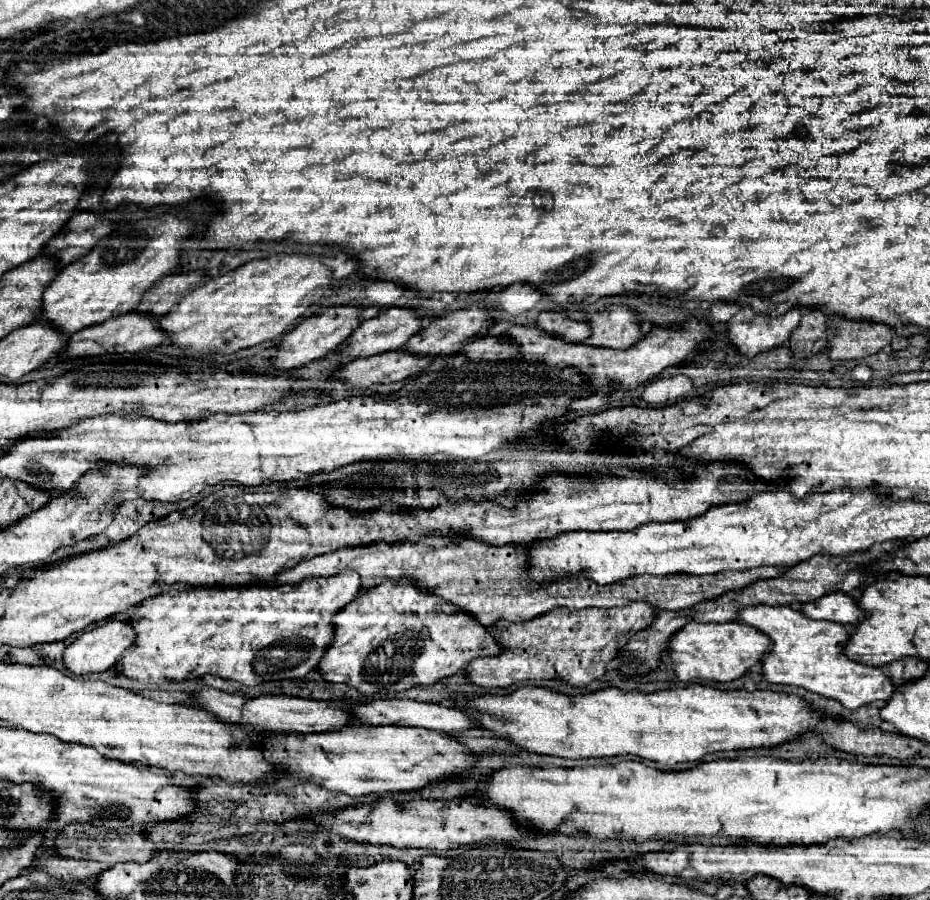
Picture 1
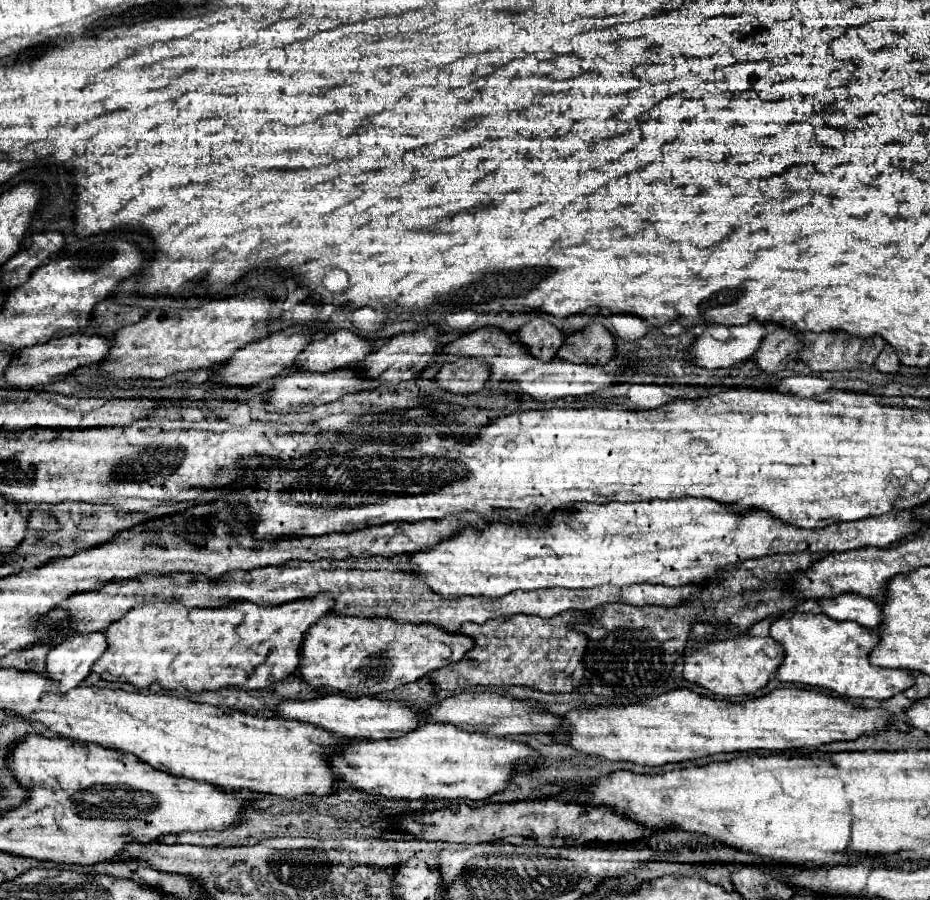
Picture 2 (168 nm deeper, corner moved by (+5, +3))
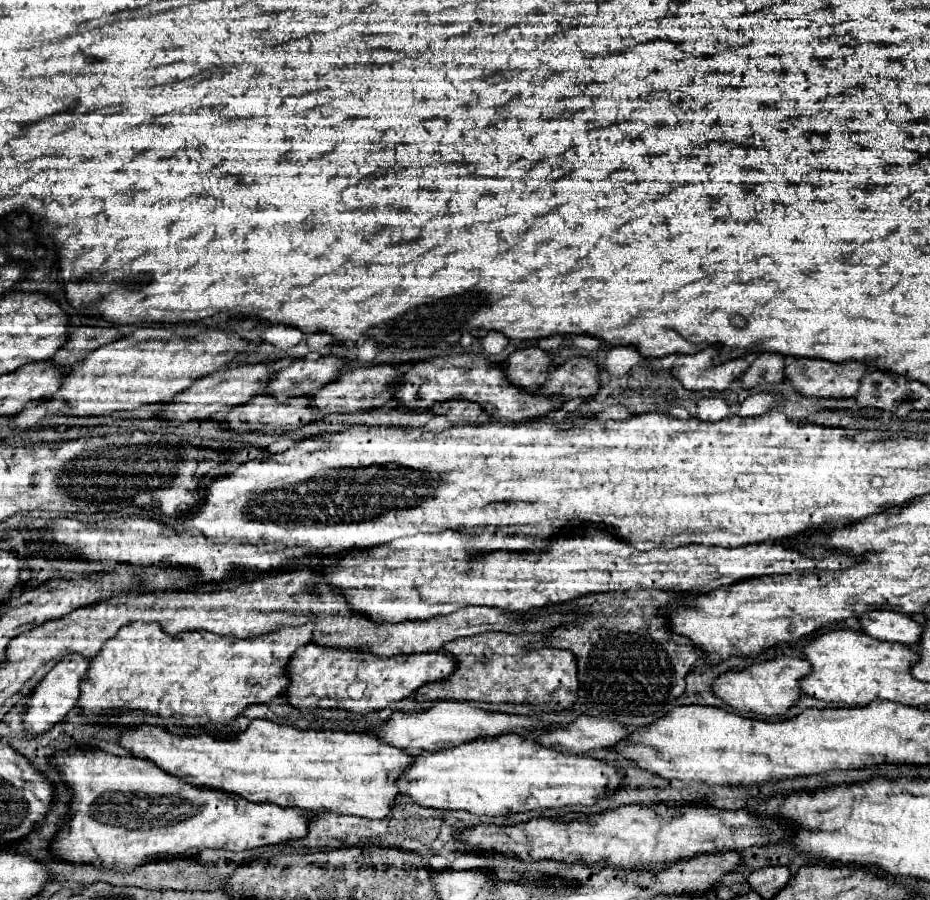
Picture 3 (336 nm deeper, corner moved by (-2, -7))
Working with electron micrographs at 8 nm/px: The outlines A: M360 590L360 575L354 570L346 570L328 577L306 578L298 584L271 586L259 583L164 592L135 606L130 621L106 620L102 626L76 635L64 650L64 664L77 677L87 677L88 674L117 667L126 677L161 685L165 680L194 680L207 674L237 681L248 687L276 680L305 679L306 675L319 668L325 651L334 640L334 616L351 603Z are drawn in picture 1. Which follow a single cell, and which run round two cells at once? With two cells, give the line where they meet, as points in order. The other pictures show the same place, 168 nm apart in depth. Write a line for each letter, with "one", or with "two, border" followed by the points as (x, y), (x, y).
A: two, border (129, 621), (135, 633), (135, 639), (117, 660), (116, 666)

